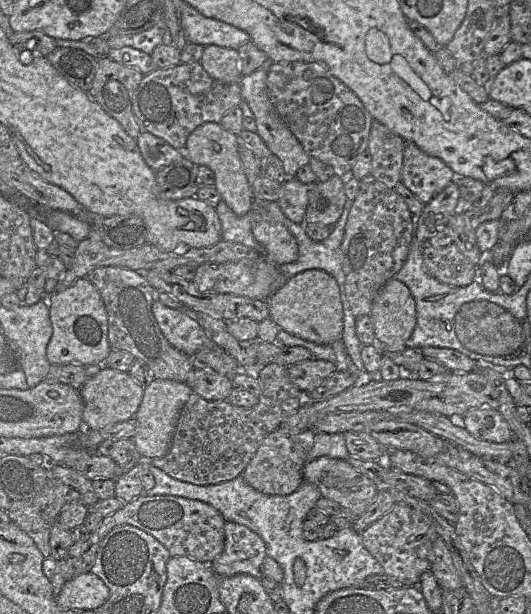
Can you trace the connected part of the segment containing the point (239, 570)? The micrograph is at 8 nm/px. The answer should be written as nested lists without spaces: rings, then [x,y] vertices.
[[[226,521],[225,543],[222,553],[210,566],[216,576],[229,577],[248,574],[255,578],[264,577],[260,566],[267,556],[262,538],[246,526]]]

